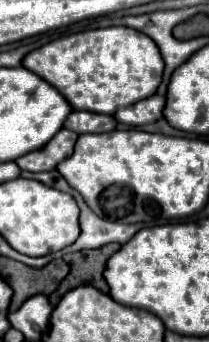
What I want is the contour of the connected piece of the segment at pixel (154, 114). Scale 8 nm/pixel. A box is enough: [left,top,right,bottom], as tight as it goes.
[114,94,166,126]

